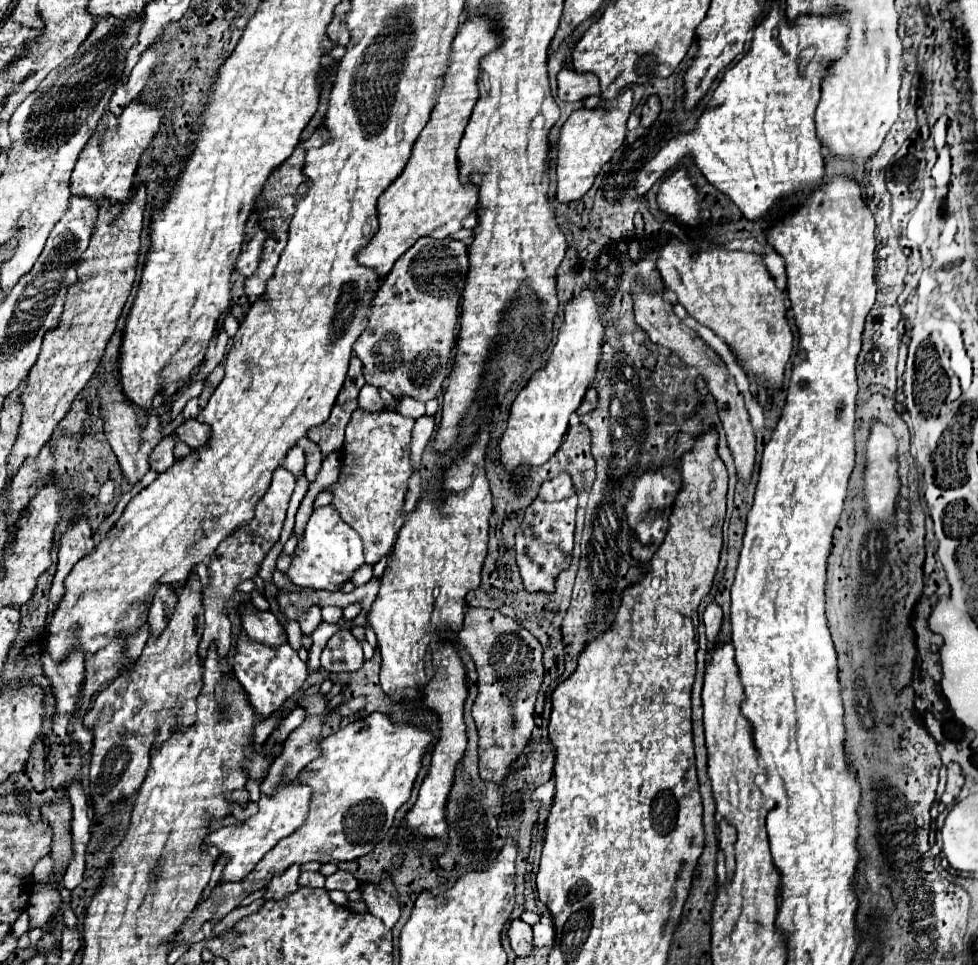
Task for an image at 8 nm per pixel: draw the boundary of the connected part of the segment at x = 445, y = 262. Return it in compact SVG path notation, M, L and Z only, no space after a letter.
M424 237L396 261L372 301L368 327L354 345L366 383L388 389L394 397L410 395L422 403L436 397L448 377L466 271L466 245L450 237Z

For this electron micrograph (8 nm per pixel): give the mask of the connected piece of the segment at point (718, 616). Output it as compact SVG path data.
M716 601L708 603L708 605L706 605L706 611L704 611L704 615L702 615L702 619L704 619L704 625L706 625L708 643L712 645L714 639L716 639L716 635L718 635L718 631L720 631L720 623L722 623L722 607L720 607Z

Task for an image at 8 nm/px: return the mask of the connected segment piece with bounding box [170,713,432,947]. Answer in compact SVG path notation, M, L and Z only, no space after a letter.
M382 713L362 717L342 727L338 733L322 739L320 757L310 761L304 771L298 773L298 781L312 789L310 813L304 825L270 849L260 865L256 865L256 869L244 877L244 881L218 883L210 897L196 905L178 933L170 939L172 947L190 947L202 940L198 936L202 923L220 921L226 913L236 909L244 897L264 889L274 877L272 871L284 873L294 863L340 863L368 855L386 837L396 811L410 799L422 755L426 753L430 741L432 735L428 729L420 725L392 723L390 717Z

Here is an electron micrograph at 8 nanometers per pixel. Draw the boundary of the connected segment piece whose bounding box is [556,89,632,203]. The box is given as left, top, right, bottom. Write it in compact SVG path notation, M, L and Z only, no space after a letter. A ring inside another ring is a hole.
M626 89L614 99L614 107L604 105L598 109L578 109L568 117L556 143L556 149L558 149L556 199L560 203L570 203L570 201L584 197L586 191L592 187L600 169L612 159L614 151L624 143L630 105L632 105L632 91Z

